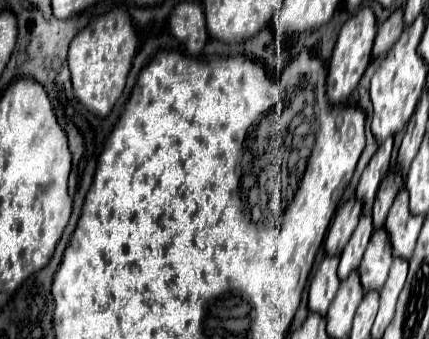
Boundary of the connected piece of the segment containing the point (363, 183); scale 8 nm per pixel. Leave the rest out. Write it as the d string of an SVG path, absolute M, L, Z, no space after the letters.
M391 139L379 145L377 153L371 157L369 165L365 167L359 185L357 185L357 199L363 201L363 213L371 211L371 201L375 199L377 187L385 173L389 171L389 159L391 159Z

